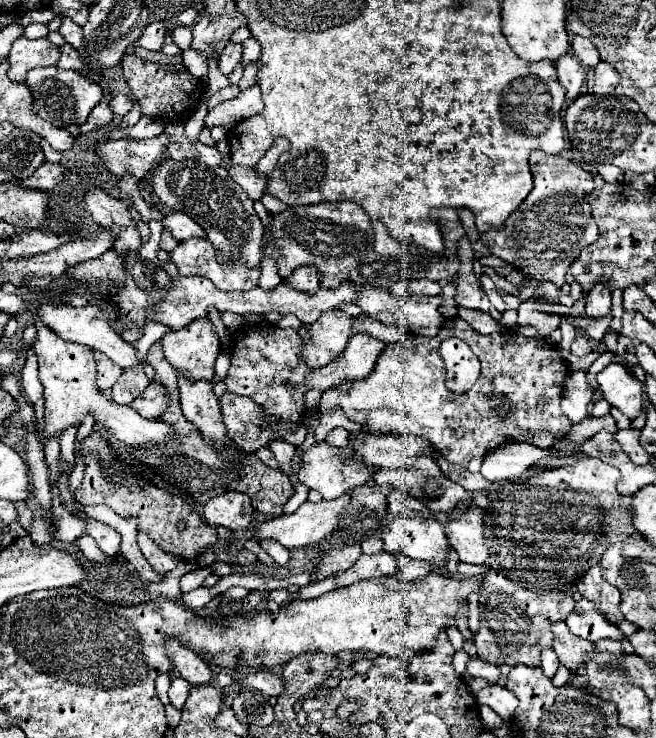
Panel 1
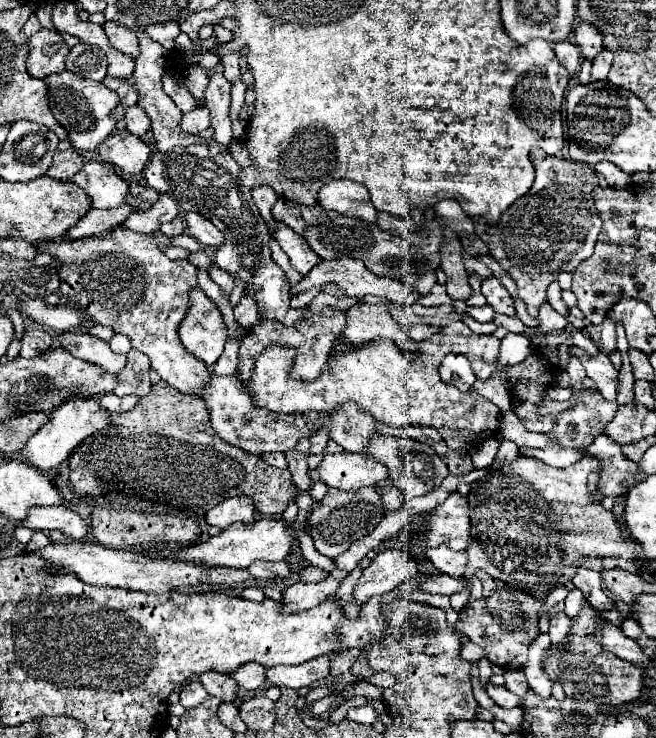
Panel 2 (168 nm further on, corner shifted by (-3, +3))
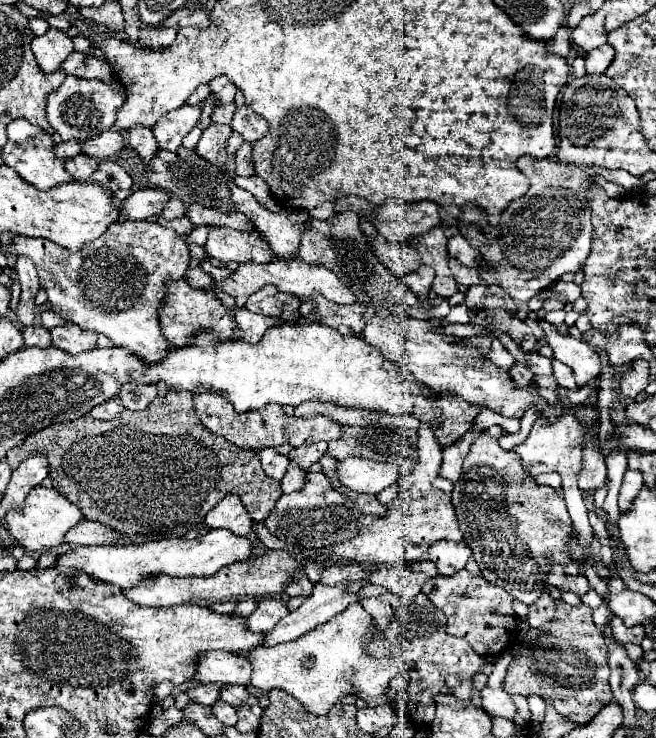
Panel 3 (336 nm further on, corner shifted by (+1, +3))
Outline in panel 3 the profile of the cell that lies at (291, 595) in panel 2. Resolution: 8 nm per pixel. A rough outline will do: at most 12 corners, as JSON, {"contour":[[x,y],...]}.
{"contour":[[266,597],[246,619],[250,631],[270,631],[290,613],[282,597]]}

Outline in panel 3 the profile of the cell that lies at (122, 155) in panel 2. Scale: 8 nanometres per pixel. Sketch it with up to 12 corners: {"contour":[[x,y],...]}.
{"contour":[[104,131],[84,143],[84,153],[110,159],[124,149],[120,131]]}

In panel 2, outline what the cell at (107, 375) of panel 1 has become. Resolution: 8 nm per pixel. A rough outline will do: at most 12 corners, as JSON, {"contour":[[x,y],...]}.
{"contour":[[60,333],[74,357],[102,365],[114,375],[126,365],[104,339],[90,333]]}

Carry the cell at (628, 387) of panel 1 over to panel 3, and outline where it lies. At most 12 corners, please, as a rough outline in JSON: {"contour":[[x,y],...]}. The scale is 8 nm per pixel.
{"contour":[[540,319],[554,357],[572,367],[576,383],[600,375],[600,357],[588,343],[564,337]]}

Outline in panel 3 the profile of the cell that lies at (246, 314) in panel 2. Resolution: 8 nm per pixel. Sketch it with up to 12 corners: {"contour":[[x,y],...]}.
{"contour":[[300,257],[272,263],[242,263],[218,283],[236,305],[266,283],[280,291],[354,303],[352,289],[324,265]]}

